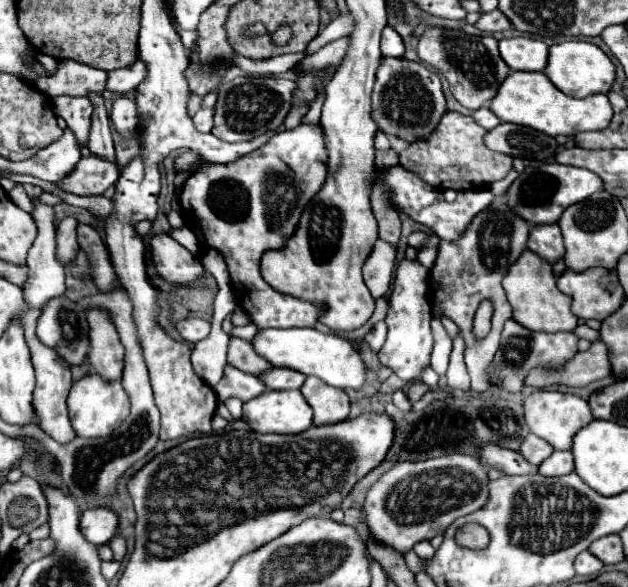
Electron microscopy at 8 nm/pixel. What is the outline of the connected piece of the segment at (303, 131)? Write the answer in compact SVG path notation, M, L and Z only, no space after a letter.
M299 123L295 129L283 129L275 133L263 147L231 163L221 165L205 161L183 183L183 195L179 203L185 225L203 245L207 243L215 249L219 247L229 269L237 303L259 329L315 327L325 309L323 305L313 305L311 301L295 295L277 293L263 279L259 261L267 249L279 249L291 237L303 209L327 181L327 161L329 157L321 123Z

